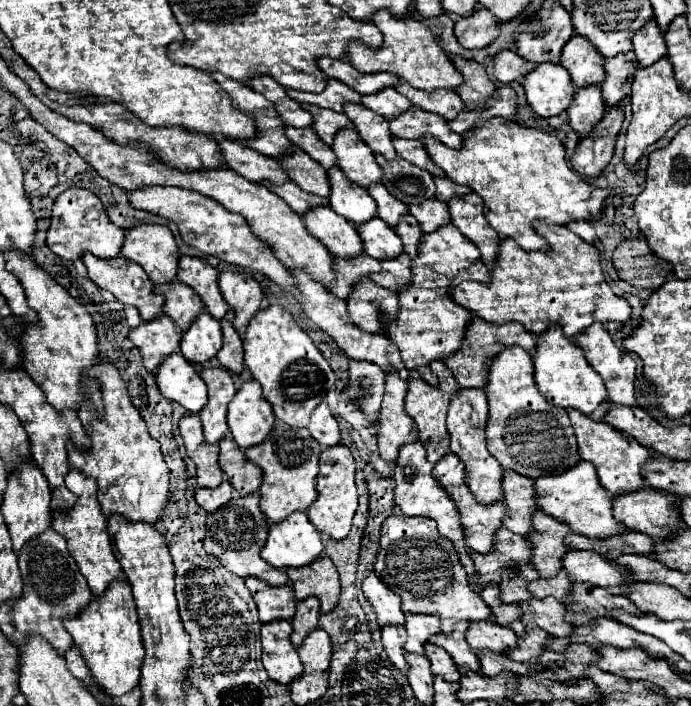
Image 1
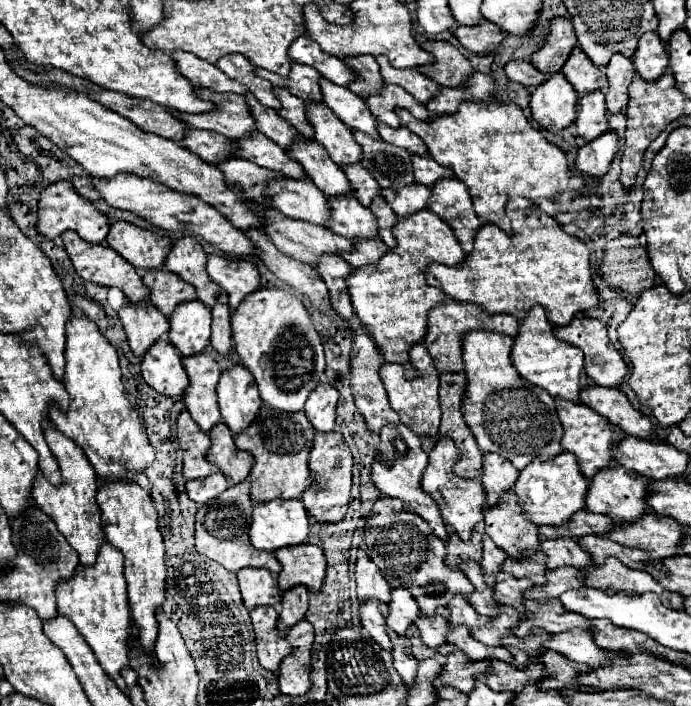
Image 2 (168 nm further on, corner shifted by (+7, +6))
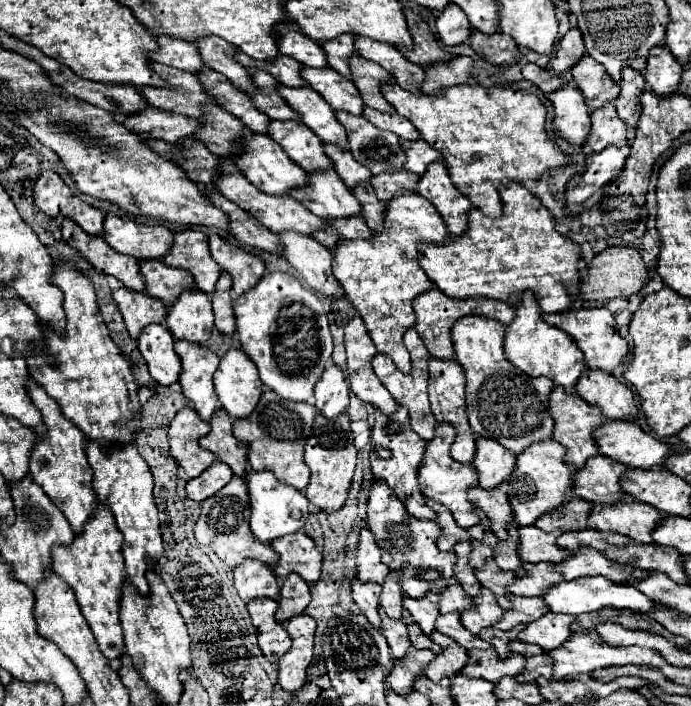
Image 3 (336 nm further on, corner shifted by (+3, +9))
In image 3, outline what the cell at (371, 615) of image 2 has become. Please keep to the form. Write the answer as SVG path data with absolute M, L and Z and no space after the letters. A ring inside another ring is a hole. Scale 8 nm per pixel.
M353 581L353 601L359 605L363 615L369 619L369 623L379 629L381 627L381 617L379 617L379 595L381 595L381 585L377 583L359 583Z

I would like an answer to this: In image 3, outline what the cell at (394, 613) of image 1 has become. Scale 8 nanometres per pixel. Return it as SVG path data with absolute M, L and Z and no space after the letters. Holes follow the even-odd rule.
M361 529L359 547L357 547L357 579L361 583L383 583L389 575L389 569L381 563L381 549L375 543L373 533L369 529Z

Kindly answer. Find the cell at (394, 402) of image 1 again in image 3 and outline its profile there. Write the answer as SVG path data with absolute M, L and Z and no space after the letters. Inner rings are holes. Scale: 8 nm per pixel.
M359 315L351 319L345 327L345 349L347 349L347 373L351 391L363 399L365 403L379 409L383 415L391 415L397 411L395 399L383 387L383 383L373 373L371 361L377 355L377 349L367 335L365 323Z

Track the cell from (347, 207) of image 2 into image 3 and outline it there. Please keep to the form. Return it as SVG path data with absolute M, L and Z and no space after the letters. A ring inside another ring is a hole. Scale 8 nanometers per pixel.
M335 171L309 175L309 181L313 181L313 189L309 189L309 193L297 193L297 201L301 201L313 215L325 219L361 215L361 203Z

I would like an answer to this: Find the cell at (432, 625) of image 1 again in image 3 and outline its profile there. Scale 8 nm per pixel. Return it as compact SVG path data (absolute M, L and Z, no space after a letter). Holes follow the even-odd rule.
M391 571L389 577L383 583L383 591L381 591L381 607L383 611L391 617L391 619L401 619L403 617L403 589L401 589L401 573Z

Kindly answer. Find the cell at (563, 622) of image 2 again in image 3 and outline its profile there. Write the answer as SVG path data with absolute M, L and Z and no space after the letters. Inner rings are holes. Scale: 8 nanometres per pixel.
M507 593L507 597L513 603L513 609L505 611L503 619L495 625L495 629L509 631L517 623L531 623L531 621L539 619L541 615L549 613L549 607L545 605L543 597L519 597L519 595L511 595L511 593Z

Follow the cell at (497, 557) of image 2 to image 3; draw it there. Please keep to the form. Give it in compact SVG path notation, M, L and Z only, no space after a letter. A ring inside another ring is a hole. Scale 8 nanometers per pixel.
M473 543L473 551L471 551L471 557L469 557L469 565L473 569L481 569L481 565L485 565L485 561L489 557L495 555L495 549L489 547L487 543Z

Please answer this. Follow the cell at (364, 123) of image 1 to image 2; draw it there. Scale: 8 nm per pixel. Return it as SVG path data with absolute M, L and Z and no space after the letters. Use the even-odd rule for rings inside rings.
M321 78L323 102L335 112L335 116L349 128L357 128L369 136L379 136L375 126L375 116L369 112L365 100L353 94L349 88L341 88L325 78Z

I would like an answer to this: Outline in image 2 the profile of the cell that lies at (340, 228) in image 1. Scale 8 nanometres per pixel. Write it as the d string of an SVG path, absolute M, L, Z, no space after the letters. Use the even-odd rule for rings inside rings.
M287 176L273 178L265 192L265 196L271 198L271 206L289 218L321 226L329 220L327 196L311 180L293 180Z

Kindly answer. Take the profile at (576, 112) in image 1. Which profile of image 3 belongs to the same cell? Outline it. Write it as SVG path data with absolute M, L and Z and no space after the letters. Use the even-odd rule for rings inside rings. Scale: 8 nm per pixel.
M605 103L591 113L591 133L587 137L587 145L593 151L601 151L609 145L621 147L625 141L625 123L617 117L613 103Z

